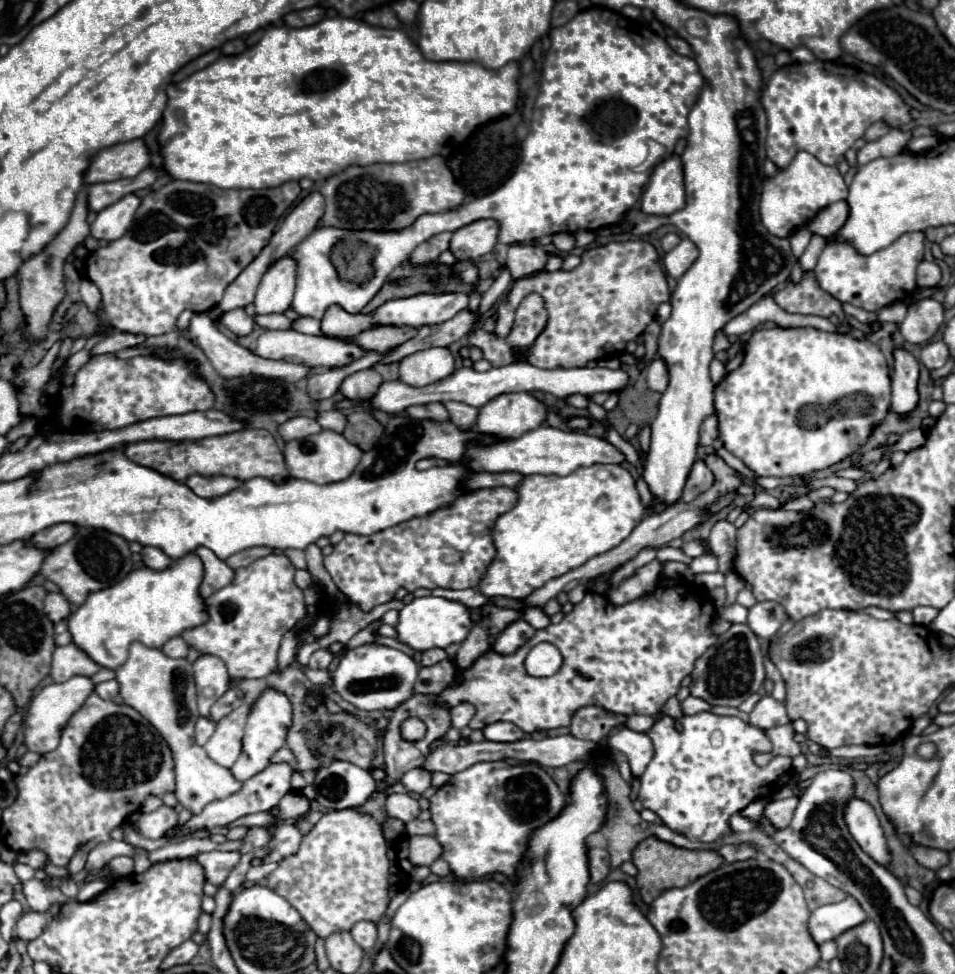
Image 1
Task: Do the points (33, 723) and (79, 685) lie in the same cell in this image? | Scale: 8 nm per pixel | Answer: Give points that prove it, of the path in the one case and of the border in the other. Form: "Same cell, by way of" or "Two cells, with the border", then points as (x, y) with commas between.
Same cell, by way of (58, 708)

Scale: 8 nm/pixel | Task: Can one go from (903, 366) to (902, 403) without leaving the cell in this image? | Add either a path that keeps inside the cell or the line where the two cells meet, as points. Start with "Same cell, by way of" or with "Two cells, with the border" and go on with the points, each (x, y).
Same cell, by way of (900, 392)

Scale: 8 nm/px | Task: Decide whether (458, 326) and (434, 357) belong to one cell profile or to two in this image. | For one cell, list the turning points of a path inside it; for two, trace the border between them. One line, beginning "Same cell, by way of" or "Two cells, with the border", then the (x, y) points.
Two cells, with the border (397, 363), (400, 363), (400, 360), (403, 360), (406, 356), (411, 356), (414, 352), (421, 352), (428, 348), (448, 347)

